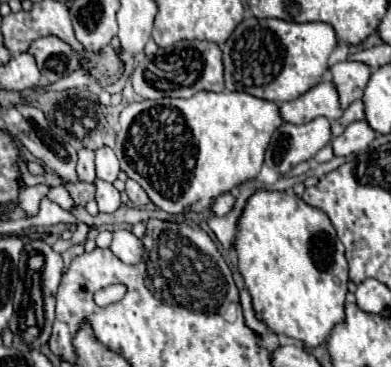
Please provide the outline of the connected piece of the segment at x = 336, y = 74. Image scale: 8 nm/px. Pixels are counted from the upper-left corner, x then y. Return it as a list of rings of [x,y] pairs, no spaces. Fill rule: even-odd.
[[[341,61],[331,67],[333,85],[339,95],[339,107],[347,109],[353,101],[363,97],[363,89],[369,81],[369,67],[357,61]]]

